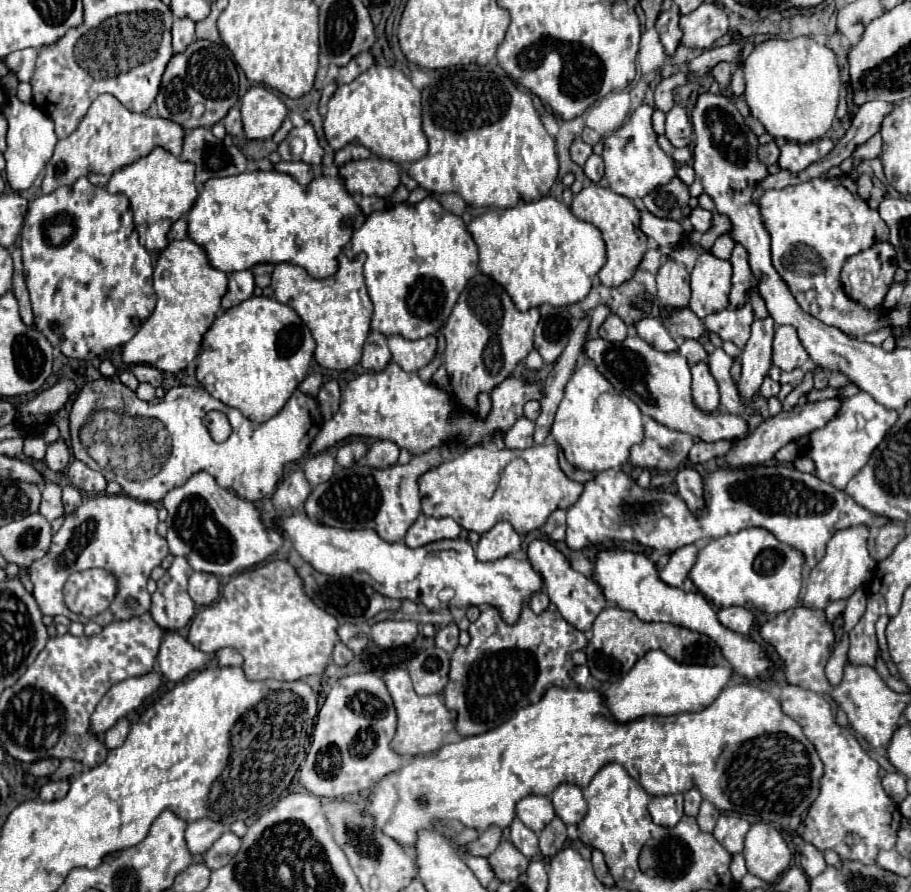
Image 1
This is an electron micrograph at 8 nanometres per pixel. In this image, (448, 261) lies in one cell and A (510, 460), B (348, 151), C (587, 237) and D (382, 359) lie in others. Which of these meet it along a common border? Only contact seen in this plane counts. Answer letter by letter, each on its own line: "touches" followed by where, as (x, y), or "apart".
A: apart
B: apart
C: touches (476, 247)
D: touches (379, 332)

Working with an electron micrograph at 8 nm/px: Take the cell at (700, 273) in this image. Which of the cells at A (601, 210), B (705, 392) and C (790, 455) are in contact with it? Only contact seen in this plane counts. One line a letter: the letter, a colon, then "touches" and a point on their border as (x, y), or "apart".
A: apart
B: apart
C: apart

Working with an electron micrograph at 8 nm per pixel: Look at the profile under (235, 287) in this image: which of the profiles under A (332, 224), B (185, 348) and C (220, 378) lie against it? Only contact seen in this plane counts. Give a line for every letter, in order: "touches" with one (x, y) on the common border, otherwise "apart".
A: touches (238, 270)
B: touches (224, 293)
C: touches (237, 304)

